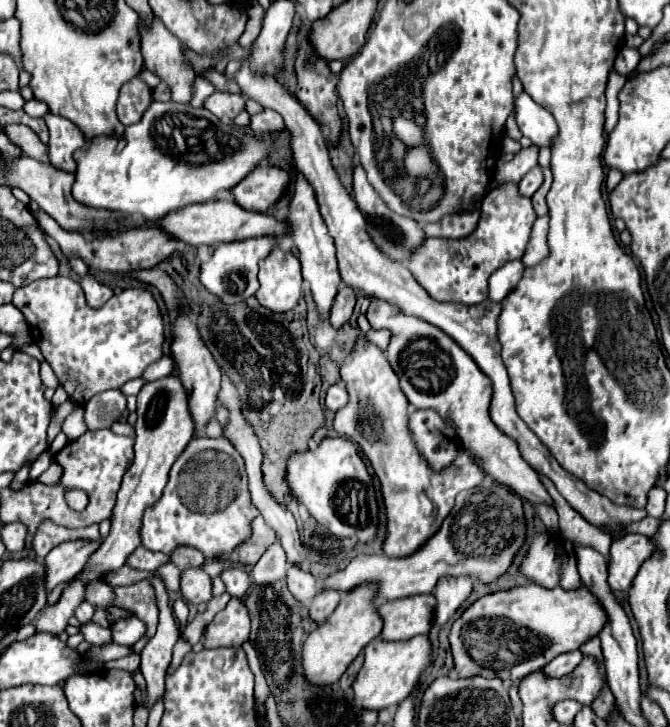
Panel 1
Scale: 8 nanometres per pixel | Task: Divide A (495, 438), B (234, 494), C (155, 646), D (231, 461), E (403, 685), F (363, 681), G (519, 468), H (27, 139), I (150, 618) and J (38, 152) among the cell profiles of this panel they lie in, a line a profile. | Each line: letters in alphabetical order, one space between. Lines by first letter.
A G
B D
C
E F
H J
I

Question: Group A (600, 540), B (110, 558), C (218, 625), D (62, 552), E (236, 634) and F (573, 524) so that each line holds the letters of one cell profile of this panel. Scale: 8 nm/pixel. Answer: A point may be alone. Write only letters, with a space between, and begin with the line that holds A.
A F
B
C E
D

